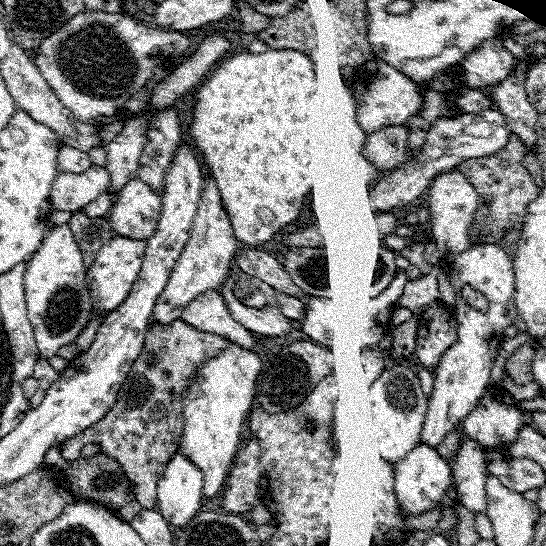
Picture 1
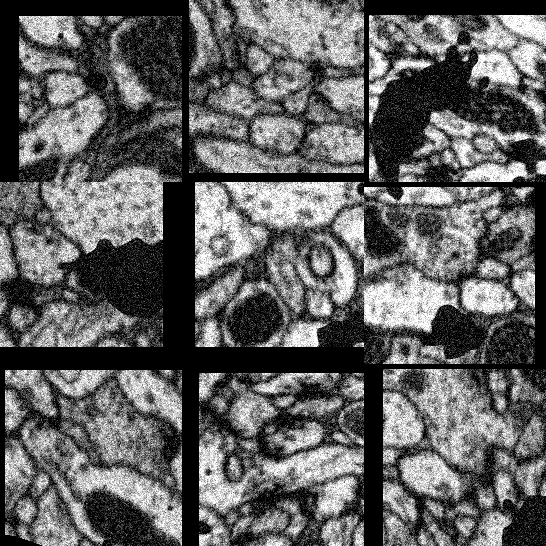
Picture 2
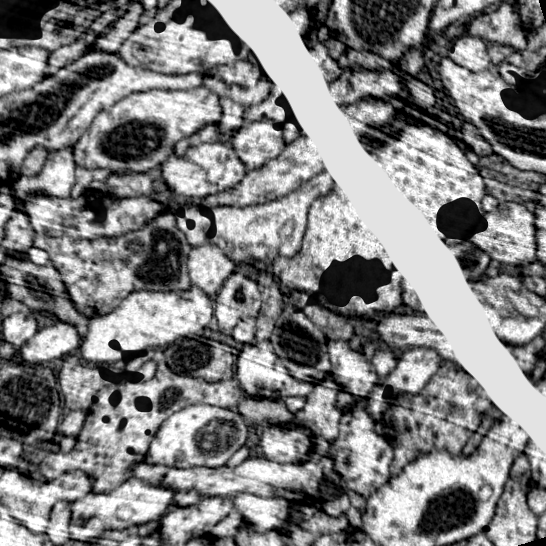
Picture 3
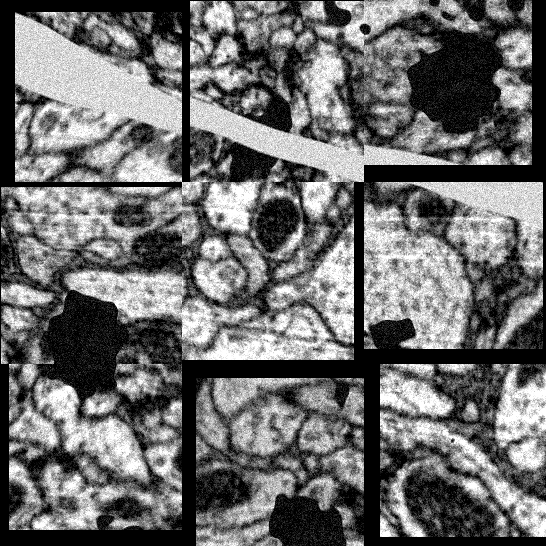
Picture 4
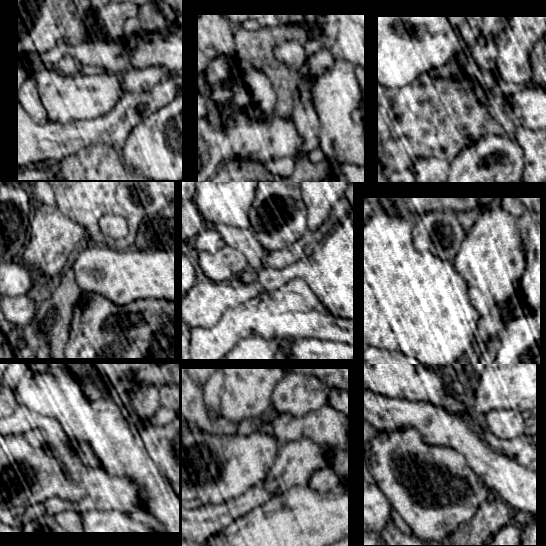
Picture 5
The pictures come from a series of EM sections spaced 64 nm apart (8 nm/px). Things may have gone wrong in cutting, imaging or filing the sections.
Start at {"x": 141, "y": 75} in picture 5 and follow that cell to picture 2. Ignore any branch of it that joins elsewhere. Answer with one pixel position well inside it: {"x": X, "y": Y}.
{"x": 391, "y": 473}

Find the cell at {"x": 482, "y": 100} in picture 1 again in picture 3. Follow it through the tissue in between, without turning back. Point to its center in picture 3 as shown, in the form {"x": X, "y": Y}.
{"x": 539, "y": 284}

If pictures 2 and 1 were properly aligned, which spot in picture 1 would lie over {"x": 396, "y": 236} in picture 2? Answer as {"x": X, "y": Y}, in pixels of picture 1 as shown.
{"x": 163, "y": 365}

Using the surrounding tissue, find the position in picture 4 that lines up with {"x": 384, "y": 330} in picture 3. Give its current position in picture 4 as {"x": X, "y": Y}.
{"x": 370, "y": 193}

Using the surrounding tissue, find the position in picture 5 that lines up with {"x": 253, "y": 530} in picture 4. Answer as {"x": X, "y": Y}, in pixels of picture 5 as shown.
{"x": 225, "y": 509}

